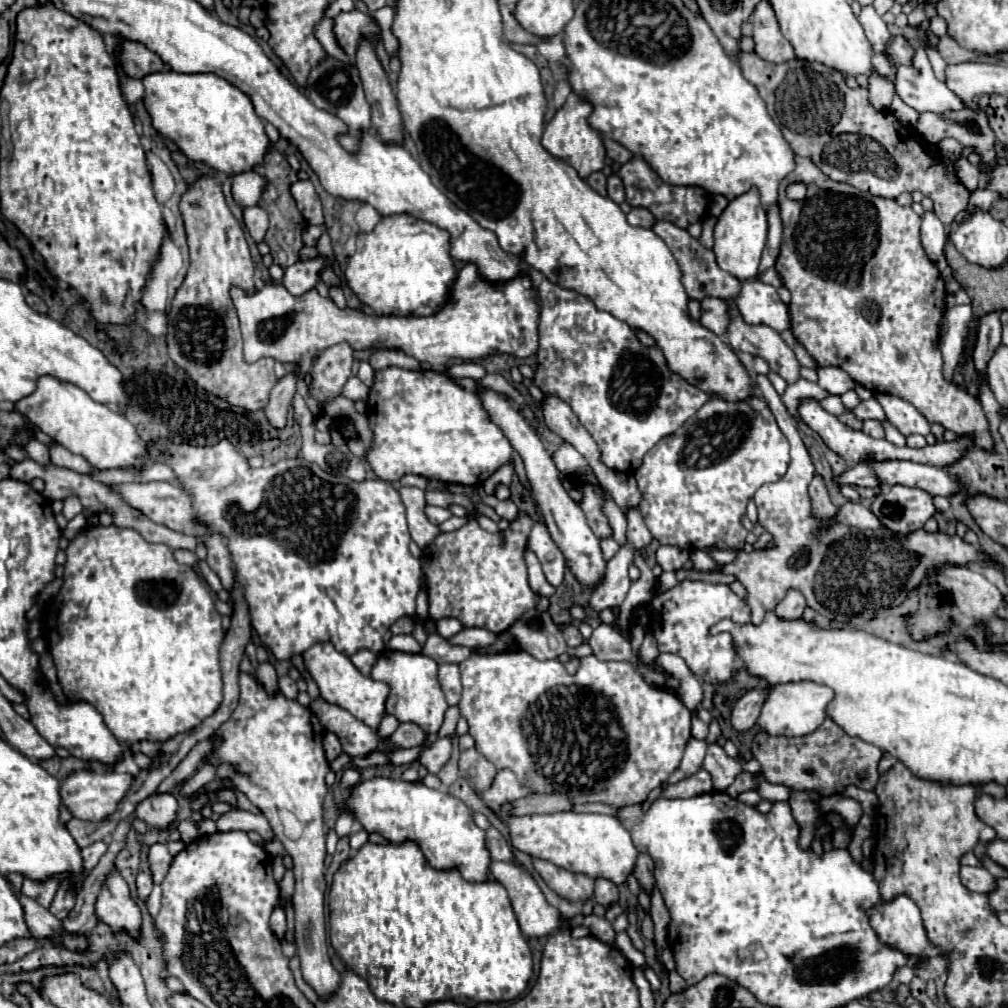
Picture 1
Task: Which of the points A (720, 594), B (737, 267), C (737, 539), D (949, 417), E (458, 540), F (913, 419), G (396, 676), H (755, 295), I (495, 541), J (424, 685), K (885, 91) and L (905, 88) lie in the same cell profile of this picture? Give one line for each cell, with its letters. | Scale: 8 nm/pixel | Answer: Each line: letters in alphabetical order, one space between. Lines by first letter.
A
B
C
D
E I
F
G J
H
K
L

